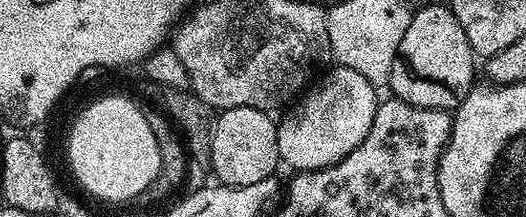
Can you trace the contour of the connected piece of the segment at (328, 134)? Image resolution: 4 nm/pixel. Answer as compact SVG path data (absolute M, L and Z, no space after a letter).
M344 65L332 68L332 70L332 73L324 72L282 114L284 117L278 118L277 151L279 152L279 160L284 166L292 165L292 170L324 169L337 164L341 159L345 159L345 155L349 155L349 151L353 151L363 142L365 135L369 135L369 127L373 127L373 115L381 100L380 94L375 94L378 93L376 86L371 85L369 79L365 79L365 75Z

